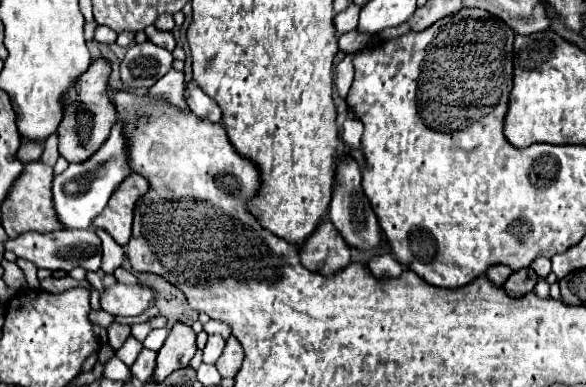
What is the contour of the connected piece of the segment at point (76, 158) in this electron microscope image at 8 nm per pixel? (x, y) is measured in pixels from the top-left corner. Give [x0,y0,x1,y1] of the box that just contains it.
[58,57,118,163]

